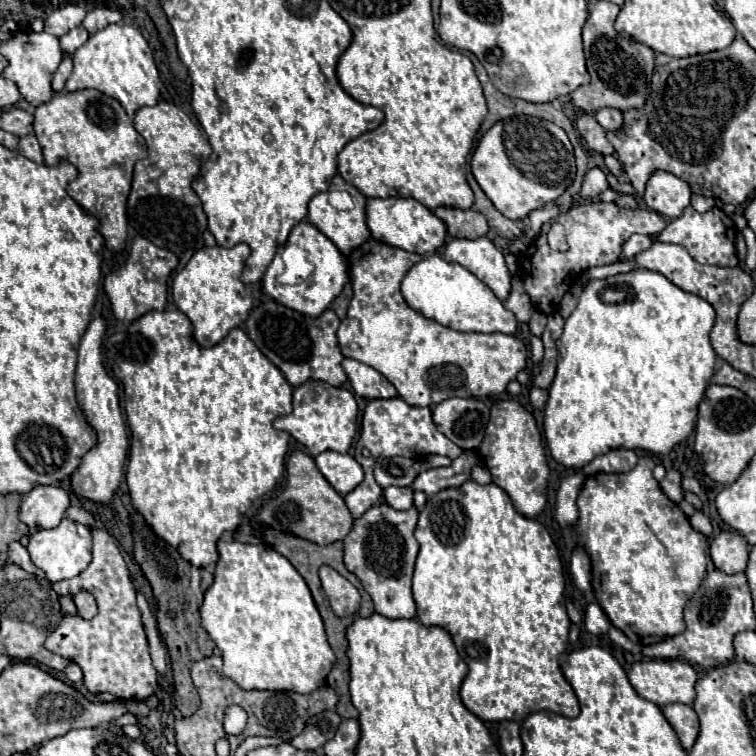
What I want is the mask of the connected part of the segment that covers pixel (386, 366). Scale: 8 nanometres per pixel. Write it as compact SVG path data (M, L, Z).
M369 238L357 250L353 250L347 258L349 262L349 280L353 286L353 298L347 310L347 318L341 322L337 338L345 358L359 360L375 370L379 370L399 392L399 396L411 406L435 406L447 398L487 398L499 396L505 392L509 380L515 380L517 372L527 364L527 348L525 344L509 334L475 334L475 332L457 332L445 328L433 320L419 316L411 310L401 296L401 280L403 272L409 266L421 260L419 254L409 254L401 248L387 246Z

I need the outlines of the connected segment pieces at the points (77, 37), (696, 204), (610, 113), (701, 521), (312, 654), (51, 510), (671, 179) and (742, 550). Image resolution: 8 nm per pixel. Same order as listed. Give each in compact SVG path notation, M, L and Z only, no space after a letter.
M77 26L77 28L69 30L63 38L59 38L59 42L61 42L61 48L63 48L67 54L73 54L79 46L83 46L83 44L87 42L87 38L89 38L87 30L85 30L83 26Z
M693 194L691 196L691 206L697 212L705 212L705 210L709 210L709 208L715 206L715 200L713 198L707 198L707 196L701 196L701 194Z
M603 108L603 110L597 110L595 112L595 118L597 122L601 124L601 128L605 132L615 132L621 128L623 124L623 114L619 110L613 110L613 108Z
M696 510L689 518L689 521L692 527L704 536L709 537L712 534L713 528L711 522L702 510Z
M221 540L217 548L219 562L215 582L205 592L201 620L209 638L221 652L223 674L237 682L243 690L291 690L299 694L311 694L317 690L331 672L335 654L327 642L323 620L303 576L285 556L265 544Z
M37 486L25 494L19 508L19 520L29 526L29 532L39 528L55 528L71 504L69 492L57 486Z
M655 172L645 188L645 204L649 210L665 218L677 218L689 206L689 184L669 172Z
M723 530L711 540L709 556L717 570L737 574L743 572L747 566L749 550L745 538L735 530Z

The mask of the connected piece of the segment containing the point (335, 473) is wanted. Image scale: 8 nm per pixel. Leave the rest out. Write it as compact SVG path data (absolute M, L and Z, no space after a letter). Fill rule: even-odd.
M323 452L315 458L315 464L319 472L325 476L325 480L335 488L337 494L345 496L363 480L363 468L357 464L357 460L349 454L339 452Z

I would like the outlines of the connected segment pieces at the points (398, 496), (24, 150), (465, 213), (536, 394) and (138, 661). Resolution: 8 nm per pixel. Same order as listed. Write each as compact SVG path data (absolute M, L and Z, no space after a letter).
M389 486L383 490L385 500L389 506L393 506L395 510L409 510L413 506L413 490L411 488L397 488L397 486Z
M29 134L29 136L23 136L23 138L19 140L19 148L17 148L17 152L19 152L21 156L25 156L25 158L29 158L29 160L37 162L37 164L41 164L41 162L43 162L43 154L41 154L41 146L39 146L39 142L37 142L35 134Z
M437 208L433 212L439 220L445 222L447 234L451 238L481 238L487 234L489 226L483 214L475 210L459 210L459 208Z
M533 386L529 398L531 398L531 404L533 404L535 408L543 408L545 402L547 402L547 390L545 390L545 388L537 388L537 386Z
M93 528L93 562L77 576L77 590L89 590L89 594L93 594L99 608L97 616L91 620L83 620L79 616L77 618L65 616L57 626L57 630L45 640L45 648L79 664L83 668L85 688L91 692L111 692L125 700L145 700L153 696L159 684L157 684L157 672L151 666L149 644L143 630L141 614L135 604L135 586L131 584L131 576L119 548L115 546L113 538L107 534L105 528Z

